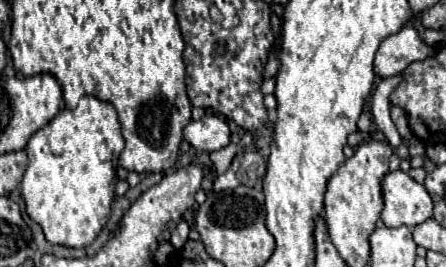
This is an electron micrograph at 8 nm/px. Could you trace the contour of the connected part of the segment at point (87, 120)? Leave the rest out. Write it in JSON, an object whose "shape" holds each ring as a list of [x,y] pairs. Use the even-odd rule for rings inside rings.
{"shape":[[[83,96],[73,110],[63,108],[47,126],[39,128],[31,136],[29,144],[25,146],[29,156],[29,166],[21,182],[21,194],[27,204],[25,208],[27,214],[37,224],[41,224],[45,238],[51,244],[83,248],[97,238],[97,234],[103,230],[103,226],[111,216],[111,202],[115,198],[115,182],[117,182],[115,168],[123,148],[125,140],[121,136],[117,112],[109,102],[103,102],[97,96]]]}

